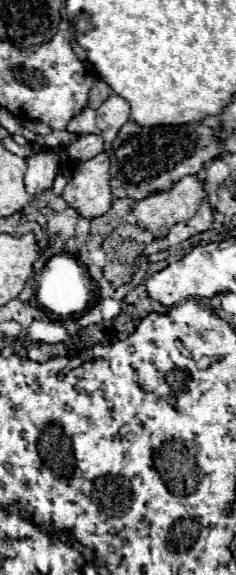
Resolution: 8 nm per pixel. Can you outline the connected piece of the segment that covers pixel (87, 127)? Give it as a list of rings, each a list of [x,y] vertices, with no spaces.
[[[84,108],[84,112],[80,112],[78,116],[74,116],[66,128],[68,132],[74,134],[98,134],[98,128],[94,124],[94,110],[92,108]]]

